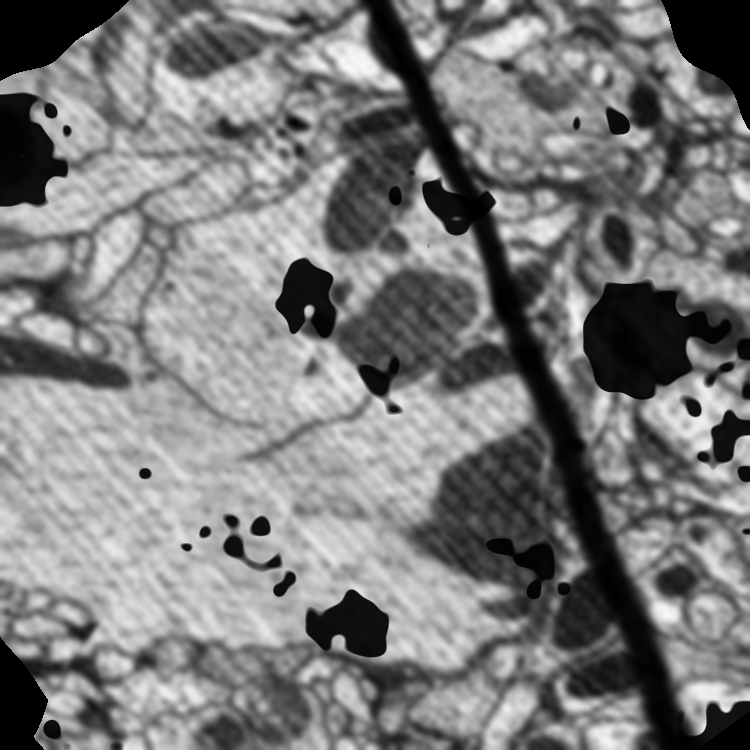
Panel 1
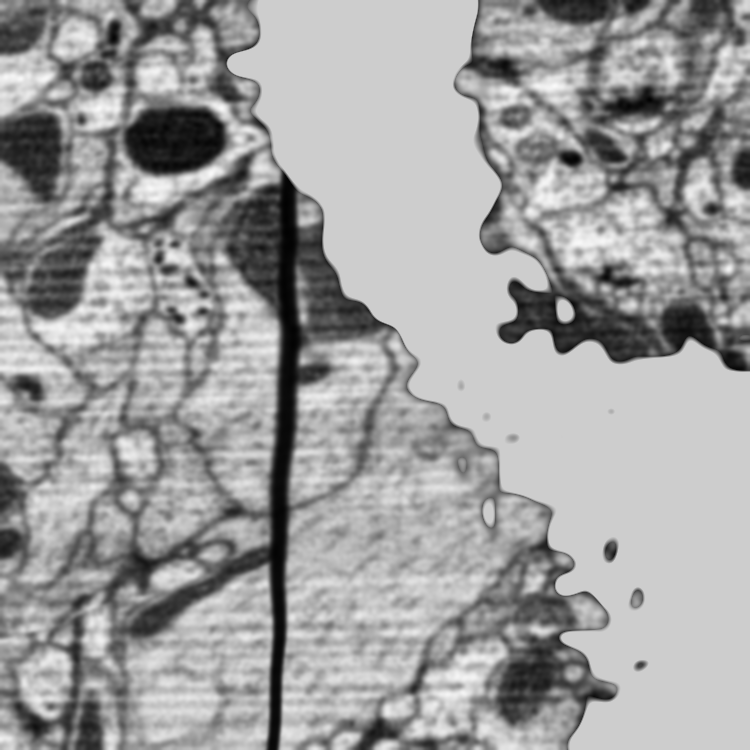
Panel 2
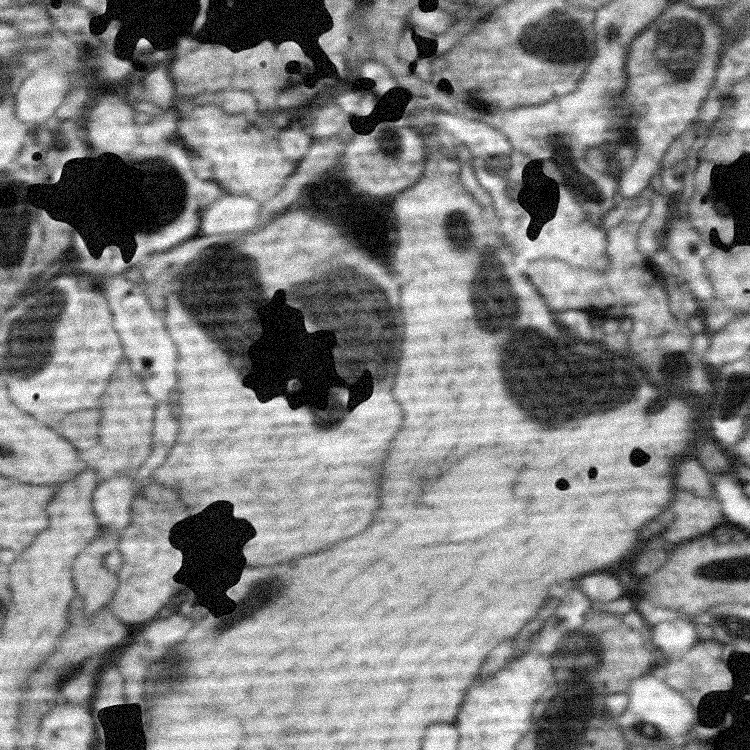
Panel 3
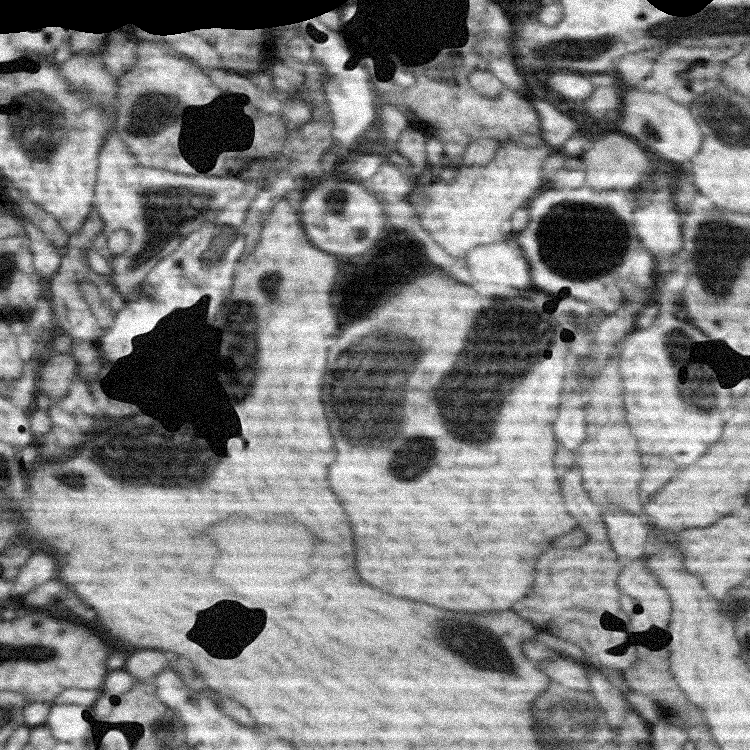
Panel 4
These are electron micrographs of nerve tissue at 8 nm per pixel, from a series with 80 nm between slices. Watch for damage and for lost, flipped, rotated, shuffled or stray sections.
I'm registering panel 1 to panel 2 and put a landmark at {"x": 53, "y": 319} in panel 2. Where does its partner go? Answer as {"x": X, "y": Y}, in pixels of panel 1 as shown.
{"x": 179, "y": 75}

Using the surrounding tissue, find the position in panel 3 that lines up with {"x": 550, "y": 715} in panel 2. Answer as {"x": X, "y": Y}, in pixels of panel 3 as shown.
{"x": 588, "y": 746}

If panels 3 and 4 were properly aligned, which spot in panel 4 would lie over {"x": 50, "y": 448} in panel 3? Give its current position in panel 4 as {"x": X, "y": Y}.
{"x": 687, "y": 489}

